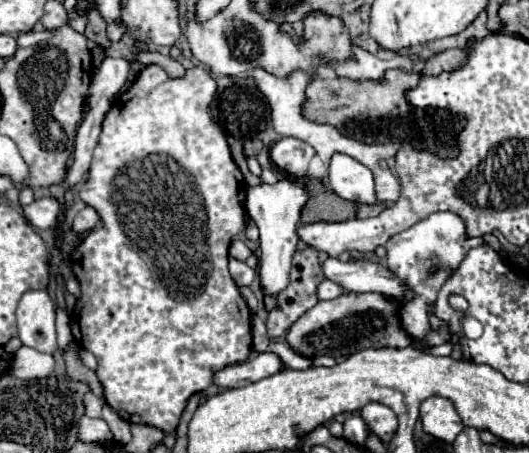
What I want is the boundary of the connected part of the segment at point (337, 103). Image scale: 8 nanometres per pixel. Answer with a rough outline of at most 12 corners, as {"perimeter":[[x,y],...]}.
{"perimeter":[[421,73],[321,79],[305,115],[363,143],[455,157],[463,121],[415,109]]}

